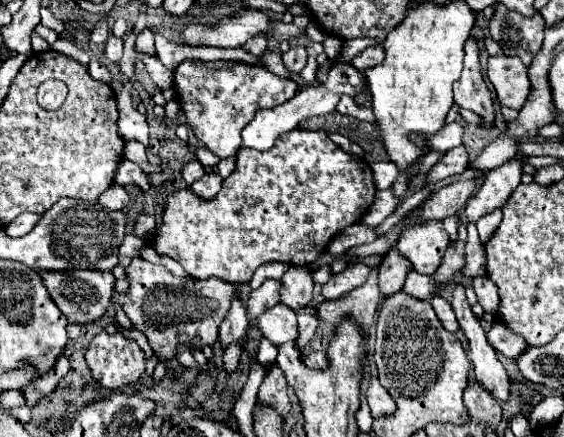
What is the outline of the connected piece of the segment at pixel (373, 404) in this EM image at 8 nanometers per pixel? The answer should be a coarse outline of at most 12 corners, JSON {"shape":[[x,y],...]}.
{"shape":[[372,375],[368,403],[374,419],[388,417],[396,403]]}

